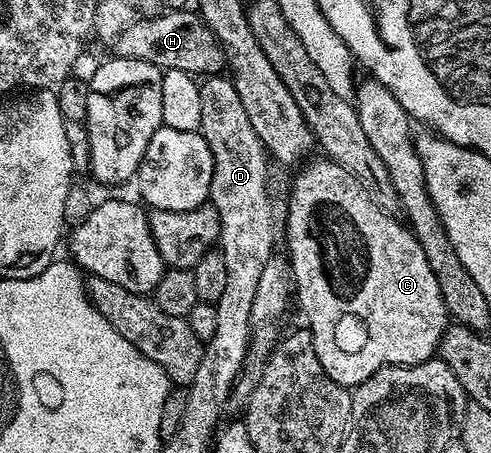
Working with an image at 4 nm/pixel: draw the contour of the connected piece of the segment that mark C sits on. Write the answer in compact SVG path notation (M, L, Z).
M330 159L315 160L308 160L298 170L300 173L294 174L291 182L291 198L287 201L285 246L287 245L288 251L286 250L286 252L289 254L291 263L297 305L299 301L304 315L307 316L308 322L306 321L306 324L313 335L315 354L317 359L321 359L321 367L325 367L325 375L329 375L329 379L333 379L341 386L354 387L365 383L367 379L377 371L384 369L386 365L419 365L422 361L432 360L436 356L439 340L447 330L449 314L441 299L437 279L433 275L433 271L429 271L429 259L425 259L425 251L421 251L415 234L411 232L410 228L402 220L399 222L398 216L386 213L381 207L377 207L377 203L373 203L369 191L365 191L365 187L361 187L361 183L357 183L357 179L353 179L353 175L349 175L349 171L345 171L345 167L341 167L336 161Z

